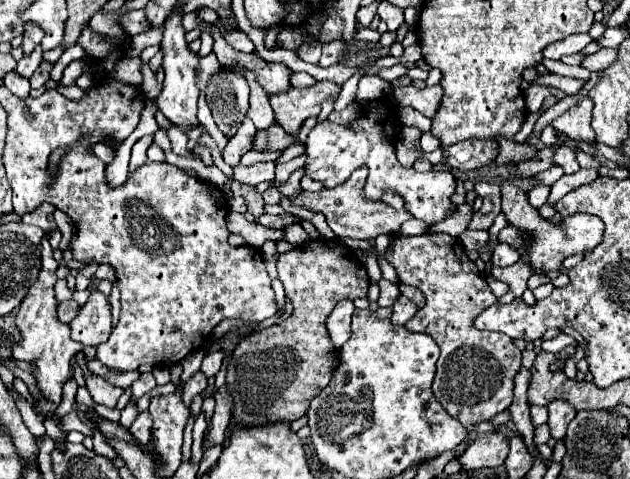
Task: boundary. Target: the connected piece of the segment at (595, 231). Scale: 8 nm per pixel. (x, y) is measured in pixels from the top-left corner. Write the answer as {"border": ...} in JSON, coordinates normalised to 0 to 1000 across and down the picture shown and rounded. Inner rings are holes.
{"border":[[[794,376],[790,380],[797,392],[797,447],[803,451],[806,468],[822,476],[832,497],[838,497],[838,518],[819,518],[819,526],[825,530],[825,539],[832,539],[832,530],[838,530],[841,539],[841,559],[844,572],[851,576],[867,576],[876,568],[886,568],[892,559],[895,539],[917,530],[917,526],[933,526],[940,518],[946,518],[956,501],[959,489],[959,463],[949,451],[940,447],[908,447],[889,459],[889,468],[883,468],[876,455],[863,455],[851,434],[841,430],[838,422],[838,401],[822,388],[819,376]]]}

